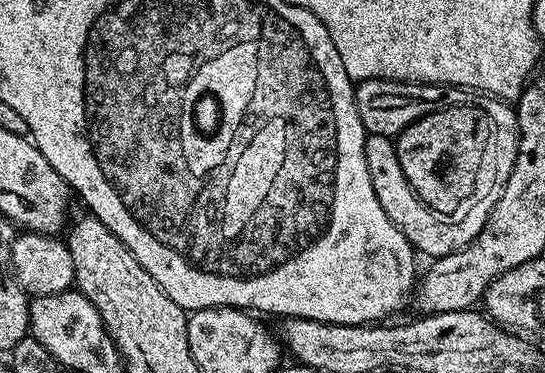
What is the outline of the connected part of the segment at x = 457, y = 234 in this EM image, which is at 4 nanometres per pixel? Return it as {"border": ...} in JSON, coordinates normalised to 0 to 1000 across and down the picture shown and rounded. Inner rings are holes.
{"border":[[[672,362],[670,421],[673,424],[673,466],[681,466],[681,499],[688,499],[688,531],[695,531],[695,552],[703,552],[703,574],[717,584],[717,595],[736,619],[739,638],[747,638],[750,657],[774,689],[780,684],[787,686],[785,692],[800,692],[835,681],[835,670],[855,665],[875,635],[879,617],[886,617],[883,590],[894,595],[895,584],[890,574],[890,547],[877,547],[868,536],[844,571],[846,590],[818,584],[811,571],[785,558],[747,488],[732,445],[727,383],[716,367]]]}

